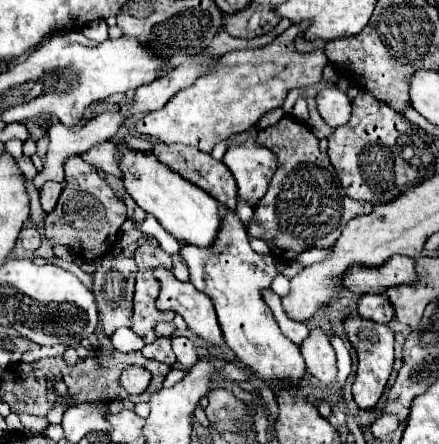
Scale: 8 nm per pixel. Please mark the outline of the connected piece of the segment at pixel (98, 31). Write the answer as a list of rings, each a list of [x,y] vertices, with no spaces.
[[[99,20],[99,22],[91,22],[89,26],[83,28],[83,34],[89,38],[89,40],[95,40],[95,42],[105,42],[109,36],[107,36],[107,24],[105,20]]]

